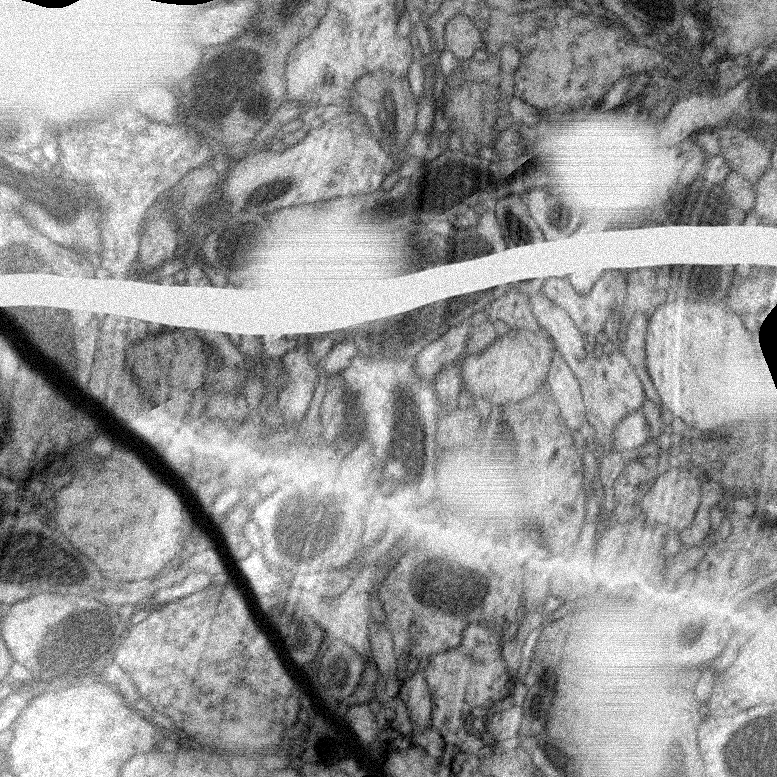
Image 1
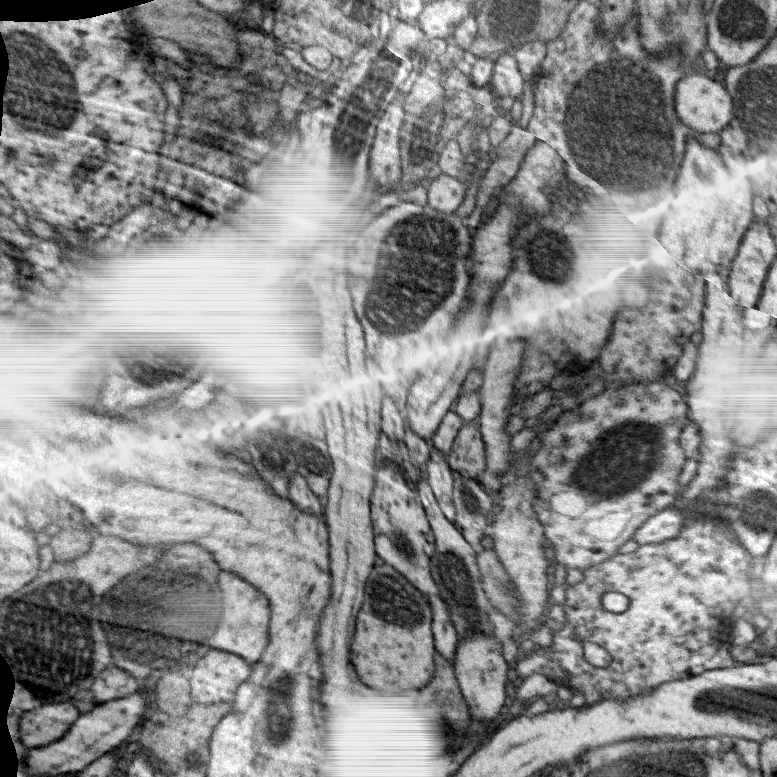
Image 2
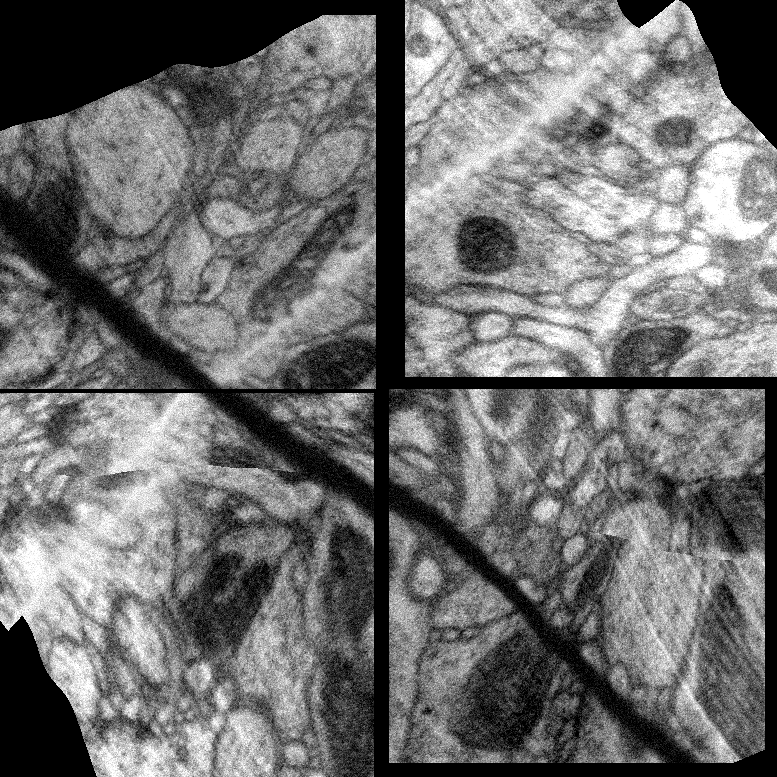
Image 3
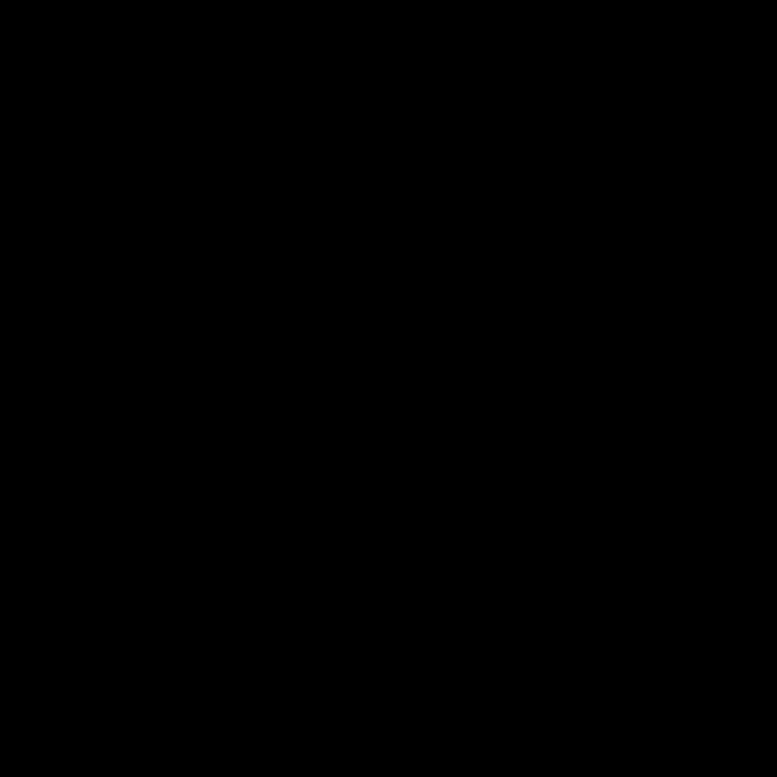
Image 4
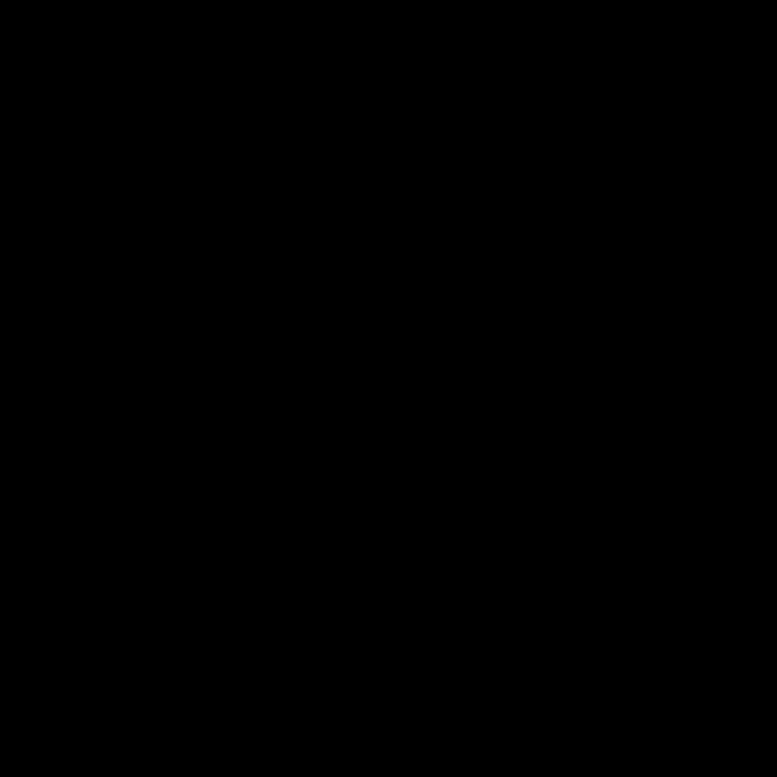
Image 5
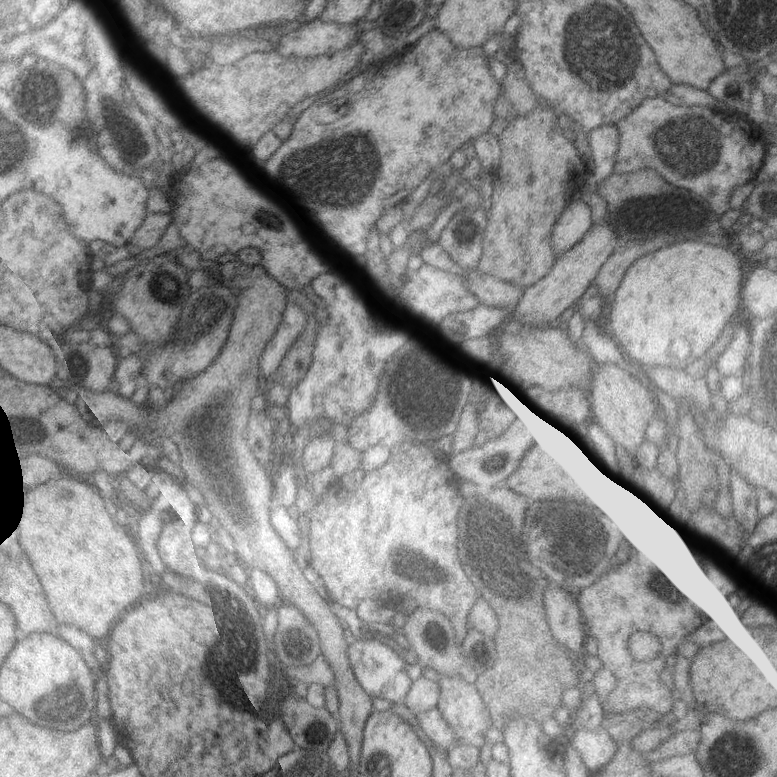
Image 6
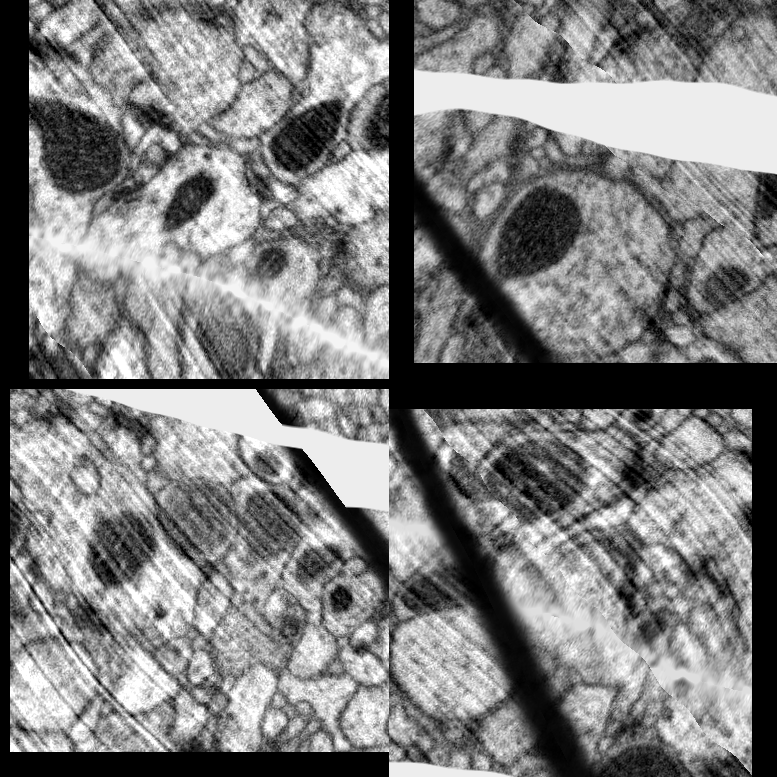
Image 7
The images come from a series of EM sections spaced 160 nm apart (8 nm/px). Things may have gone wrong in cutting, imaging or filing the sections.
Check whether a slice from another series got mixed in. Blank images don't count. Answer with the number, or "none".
2

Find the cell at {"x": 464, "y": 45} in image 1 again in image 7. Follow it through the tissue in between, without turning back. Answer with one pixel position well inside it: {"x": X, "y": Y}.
{"x": 692, "y": 445}

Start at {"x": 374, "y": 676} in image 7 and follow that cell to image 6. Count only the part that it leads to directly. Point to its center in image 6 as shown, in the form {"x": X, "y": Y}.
{"x": 424, "y": 695}

